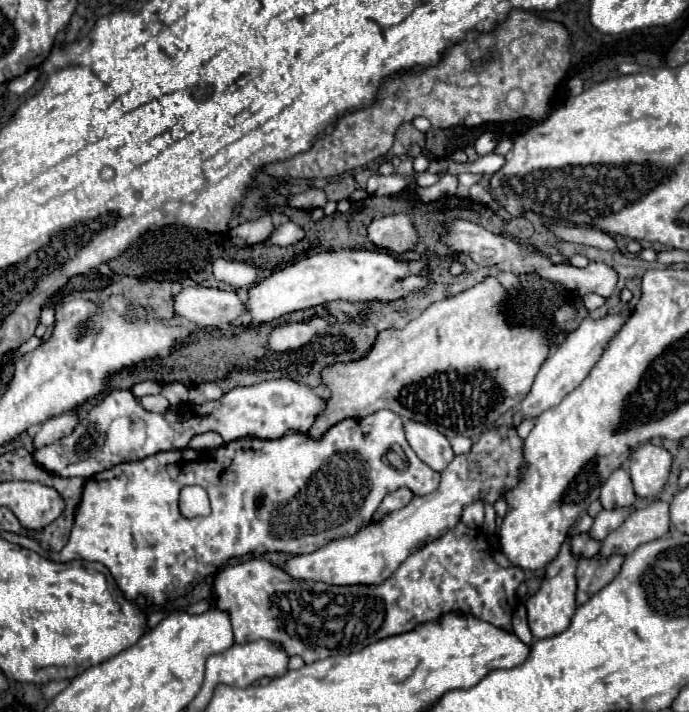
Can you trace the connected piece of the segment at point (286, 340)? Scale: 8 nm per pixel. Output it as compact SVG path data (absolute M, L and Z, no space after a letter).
M313 316L305 322L289 322L285 326L277 326L271 330L269 346L277 352L297 350L303 344L307 344L315 334L323 334L323 328L329 324L327 316Z

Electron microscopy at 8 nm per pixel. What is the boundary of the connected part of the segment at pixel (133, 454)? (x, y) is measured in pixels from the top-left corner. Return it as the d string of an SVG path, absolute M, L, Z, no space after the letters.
M281 378L255 386L233 388L217 400L209 400L205 404L185 404L183 408L171 408L165 414L147 412L129 390L113 390L99 404L95 404L83 420L79 420L69 436L57 440L51 446L35 450L33 458L45 470L59 476L89 478L121 462L143 460L151 454L173 448L183 450L193 436L203 432L217 432L225 442L239 440L243 436L281 438L287 430L307 434L323 408L325 400L313 394L309 386Z

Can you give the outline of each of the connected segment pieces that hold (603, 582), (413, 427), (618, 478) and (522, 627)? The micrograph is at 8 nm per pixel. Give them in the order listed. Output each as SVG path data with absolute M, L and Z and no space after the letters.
M599 554L591 558L581 558L577 564L577 604L585 604L593 594L607 586L617 576L623 560L625 558L621 554L613 554L607 558Z
M407 420L403 424L403 430L405 430L405 438L409 446L433 470L441 472L453 460L453 450L449 440L435 428L429 428L421 422Z
M625 468L613 470L609 480L601 486L601 496L599 496L603 508L617 508L617 506L629 506L635 504L637 496L633 492L631 476Z
M519 604L517 610L513 612L513 632L525 642L525 644L531 644L533 642L533 634L527 626L527 614L525 614L525 606Z

